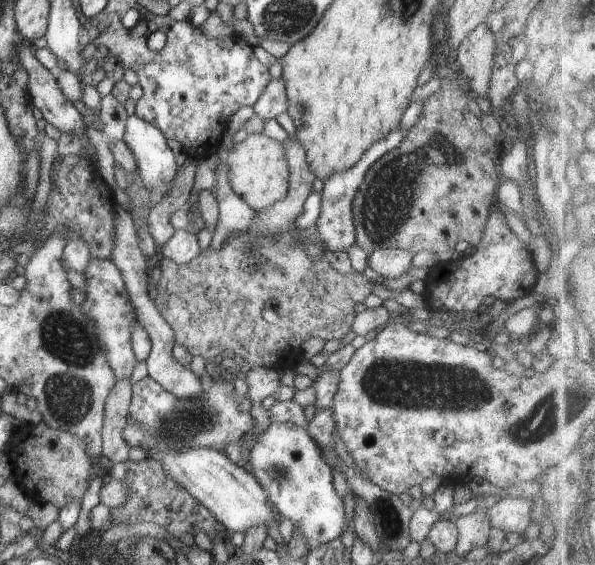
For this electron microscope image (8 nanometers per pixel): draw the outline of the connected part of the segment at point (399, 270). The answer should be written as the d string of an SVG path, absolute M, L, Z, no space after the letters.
M398 248L376 249L367 255L367 266L381 278L398 279L410 269L413 255Z

